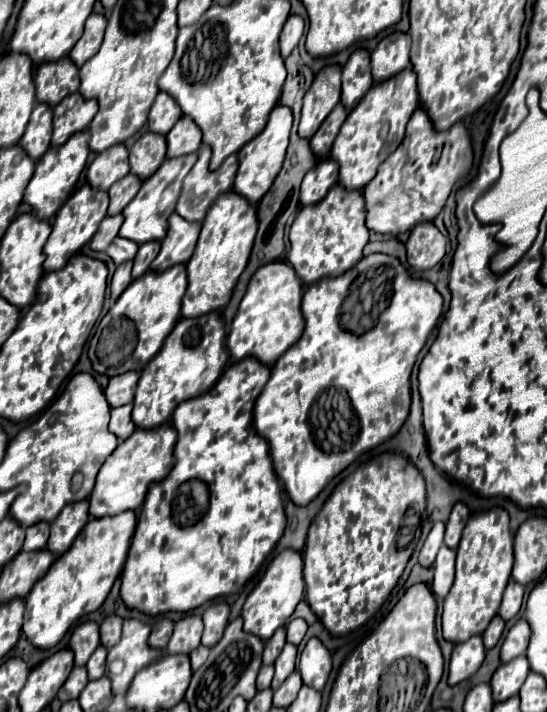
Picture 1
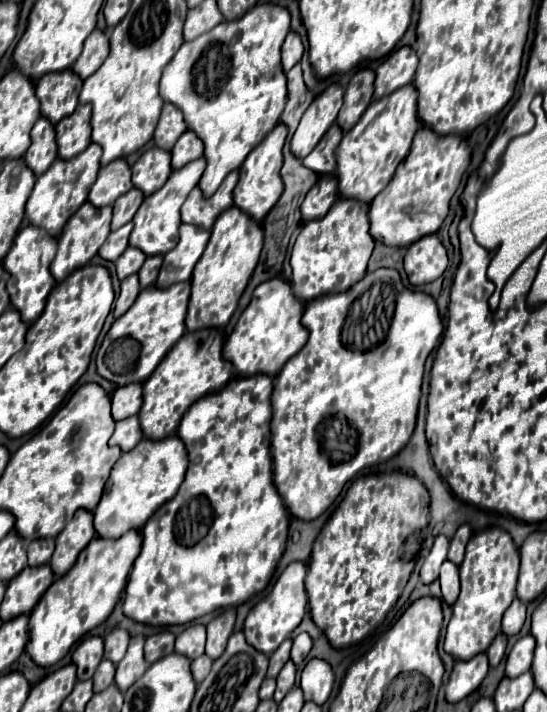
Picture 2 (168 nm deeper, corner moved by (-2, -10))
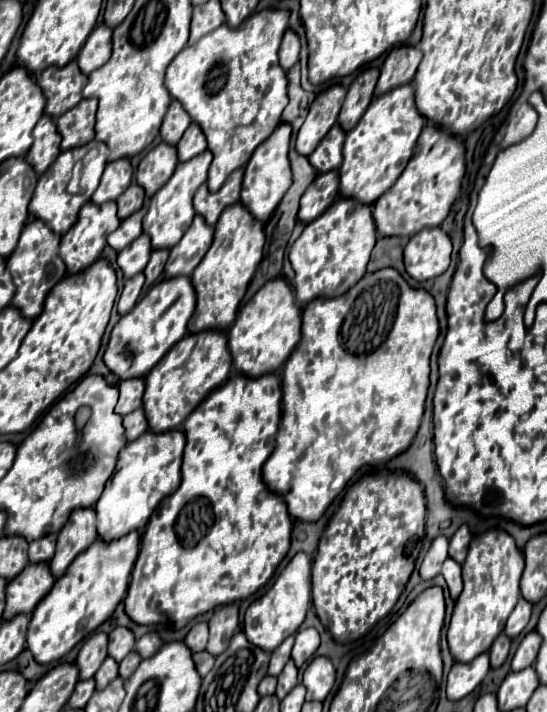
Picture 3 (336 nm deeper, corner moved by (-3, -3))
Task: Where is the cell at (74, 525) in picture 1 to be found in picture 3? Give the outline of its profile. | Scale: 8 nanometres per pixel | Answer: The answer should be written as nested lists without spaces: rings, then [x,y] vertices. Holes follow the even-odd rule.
[[[75,509],[65,523],[65,527],[59,533],[57,539],[57,551],[55,557],[51,559],[51,573],[55,577],[61,577],[65,569],[71,565],[71,561],[83,553],[95,539],[97,539],[97,529],[95,529],[95,509]]]

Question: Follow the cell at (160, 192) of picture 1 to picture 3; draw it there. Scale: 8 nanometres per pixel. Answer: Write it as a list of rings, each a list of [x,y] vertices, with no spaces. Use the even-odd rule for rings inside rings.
[[[203,151],[197,157],[193,157],[193,159],[185,161],[185,163],[179,163],[175,173],[167,181],[167,185],[163,185],[151,197],[149,211],[143,217],[143,233],[147,233],[151,237],[151,247],[153,249],[169,249],[169,247],[177,245],[179,239],[183,237],[183,233],[189,229],[189,225],[193,221],[193,215],[195,215],[191,199],[193,199],[193,193],[197,191],[197,187],[201,183],[205,183],[211,159],[213,159],[213,155],[209,151]]]

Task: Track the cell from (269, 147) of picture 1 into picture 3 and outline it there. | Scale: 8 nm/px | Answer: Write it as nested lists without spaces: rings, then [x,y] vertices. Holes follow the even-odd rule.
[[[281,123],[269,139],[265,139],[245,165],[245,175],[243,175],[243,189],[241,189],[241,203],[259,219],[267,221],[275,207],[279,205],[281,197],[287,193],[291,185],[291,167],[289,167],[289,139],[291,139],[291,125]]]

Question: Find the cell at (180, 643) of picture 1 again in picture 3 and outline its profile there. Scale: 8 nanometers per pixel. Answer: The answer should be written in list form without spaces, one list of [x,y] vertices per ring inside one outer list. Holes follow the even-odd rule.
[[[199,621],[191,627],[191,631],[185,637],[185,645],[195,653],[195,651],[203,651],[207,645],[207,623]]]

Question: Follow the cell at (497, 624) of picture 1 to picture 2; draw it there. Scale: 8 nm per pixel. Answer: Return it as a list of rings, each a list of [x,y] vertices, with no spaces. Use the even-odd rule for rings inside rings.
[[[498,634],[498,636],[494,638],[494,642],[490,644],[488,652],[486,652],[492,668],[496,668],[496,666],[500,664],[500,660],[504,658],[504,652],[506,652],[506,636],[504,636],[504,634]]]

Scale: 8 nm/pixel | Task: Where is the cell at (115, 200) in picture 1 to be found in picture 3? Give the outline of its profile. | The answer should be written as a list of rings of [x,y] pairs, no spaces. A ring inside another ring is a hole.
[[[131,183],[129,189],[117,199],[117,207],[119,207],[119,217],[125,219],[129,215],[133,215],[135,211],[139,211],[143,207],[145,201],[145,191],[143,187],[139,187],[137,183]]]

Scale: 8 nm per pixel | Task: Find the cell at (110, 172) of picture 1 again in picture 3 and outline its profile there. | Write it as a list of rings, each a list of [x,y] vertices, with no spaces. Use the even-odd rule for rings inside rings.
[[[127,157],[107,163],[101,183],[99,183],[97,191],[93,193],[91,201],[97,205],[101,205],[105,201],[115,201],[131,185],[131,177],[133,177],[133,167]]]

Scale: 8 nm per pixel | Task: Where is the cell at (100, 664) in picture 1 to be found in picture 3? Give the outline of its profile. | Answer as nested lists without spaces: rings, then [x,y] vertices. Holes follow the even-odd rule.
[[[107,657],[107,659],[103,661],[103,665],[99,667],[99,671],[95,673],[95,681],[97,681],[97,689],[99,689],[99,691],[105,689],[105,687],[117,677],[117,669],[119,669],[119,665],[117,665],[115,659]]]

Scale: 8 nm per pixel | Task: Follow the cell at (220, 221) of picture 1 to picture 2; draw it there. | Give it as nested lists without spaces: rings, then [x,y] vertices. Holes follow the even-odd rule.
[[[232,206],[218,216],[212,228],[210,242],[192,274],[192,296],[190,296],[190,306],[185,320],[188,332],[226,326],[258,264],[262,244],[264,244],[262,228],[254,224],[252,218],[244,214],[240,208]]]

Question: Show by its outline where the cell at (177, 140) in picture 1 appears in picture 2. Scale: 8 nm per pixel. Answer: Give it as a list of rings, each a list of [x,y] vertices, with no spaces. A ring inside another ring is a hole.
[[[186,130],[186,132],[178,138],[176,146],[172,148],[172,168],[178,170],[178,168],[186,166],[188,162],[198,160],[202,154],[204,154],[204,144],[202,144],[202,140],[200,140],[192,130]]]

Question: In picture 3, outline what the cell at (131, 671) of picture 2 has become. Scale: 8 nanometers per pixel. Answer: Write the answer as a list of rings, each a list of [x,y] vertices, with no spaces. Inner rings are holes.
[[[131,651],[131,653],[119,663],[119,675],[121,675],[123,679],[129,679],[129,677],[133,675],[133,671],[139,667],[139,663],[141,663],[141,655],[139,655],[137,651]]]

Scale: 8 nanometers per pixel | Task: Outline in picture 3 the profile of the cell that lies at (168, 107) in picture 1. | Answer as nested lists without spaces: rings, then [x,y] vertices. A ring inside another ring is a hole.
[[[173,99],[167,109],[167,115],[161,123],[161,139],[169,145],[177,145],[177,141],[181,139],[181,135],[189,127],[189,123],[191,123],[191,117],[183,109],[183,105]]]

